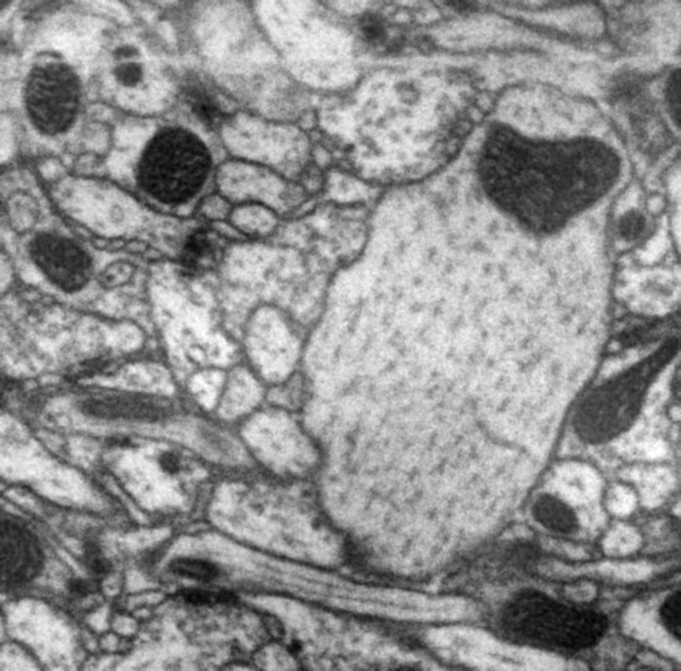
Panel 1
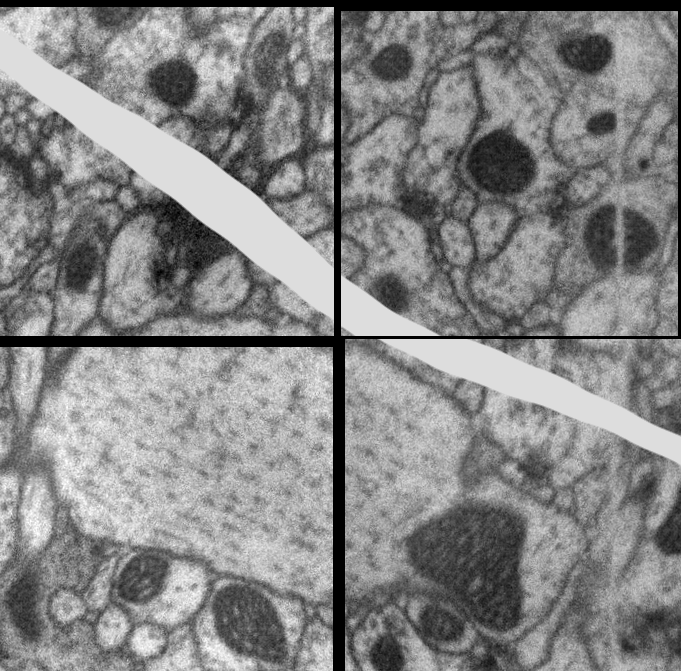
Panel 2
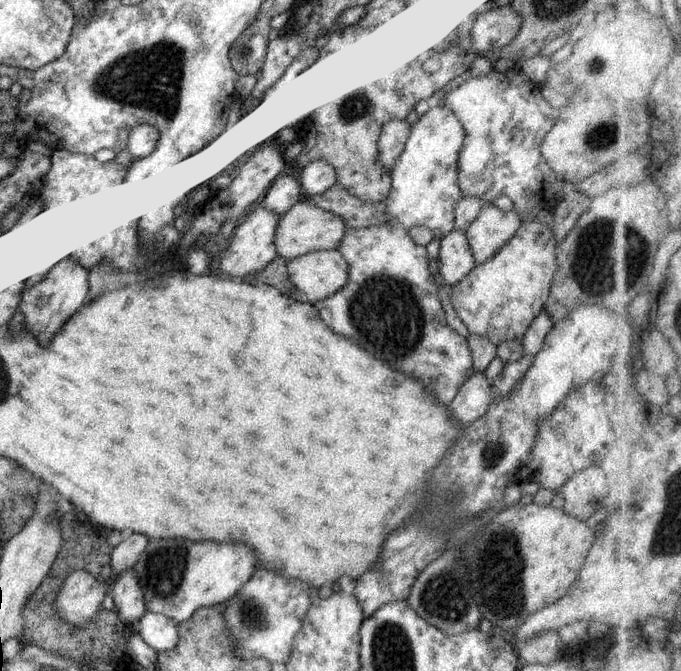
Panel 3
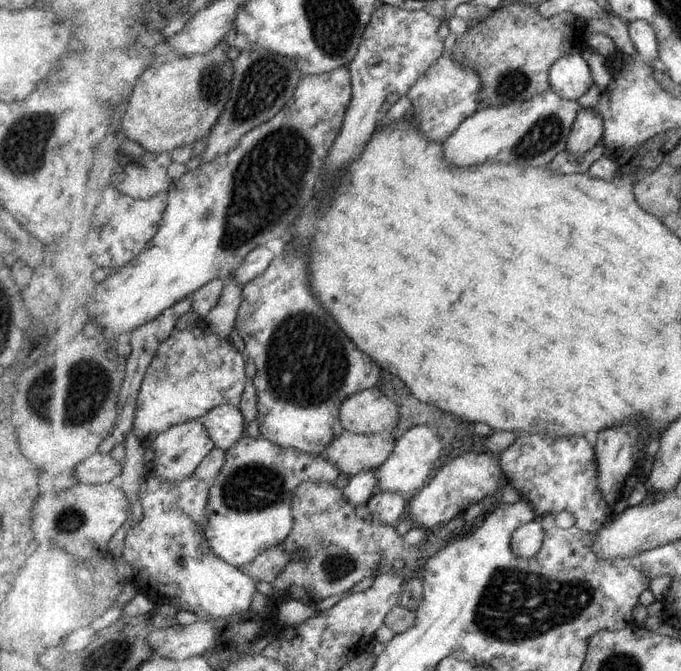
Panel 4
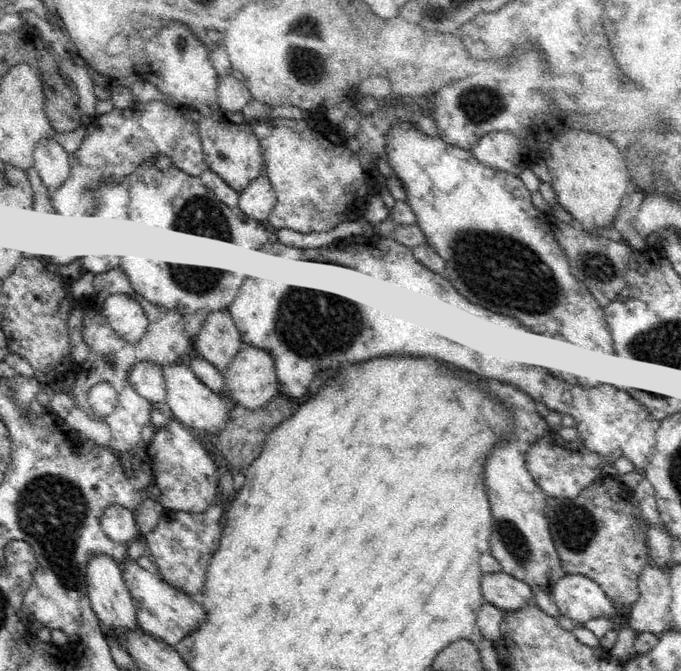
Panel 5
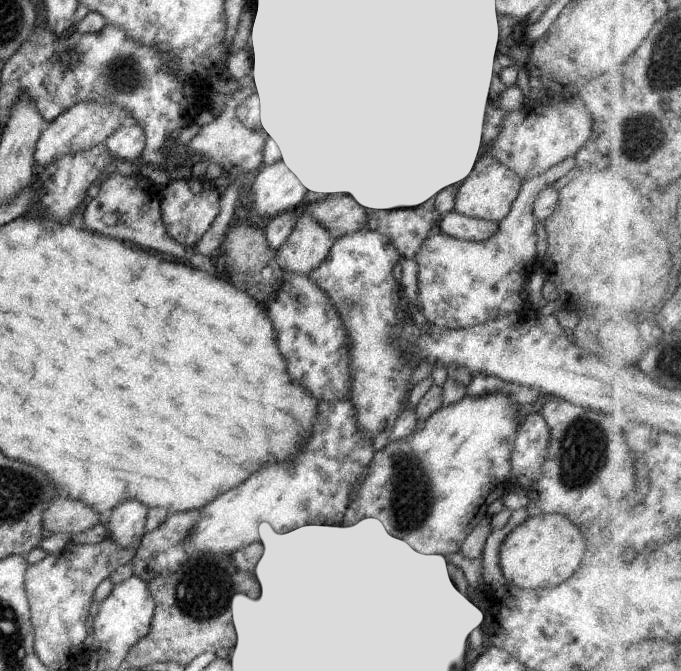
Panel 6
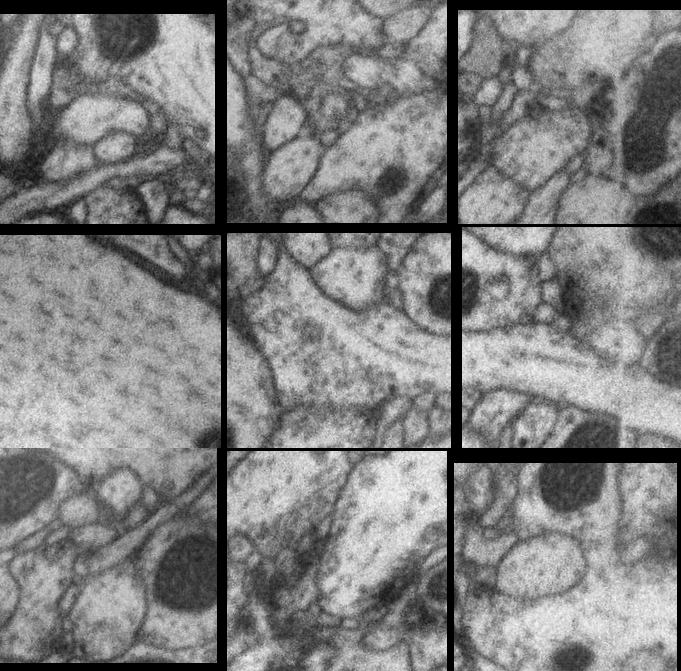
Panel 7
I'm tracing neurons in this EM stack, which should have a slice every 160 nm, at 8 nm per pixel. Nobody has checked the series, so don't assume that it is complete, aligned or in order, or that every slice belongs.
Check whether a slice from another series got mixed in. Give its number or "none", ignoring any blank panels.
none

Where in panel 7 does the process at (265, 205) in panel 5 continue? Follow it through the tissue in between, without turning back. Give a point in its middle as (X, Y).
(528, 234)

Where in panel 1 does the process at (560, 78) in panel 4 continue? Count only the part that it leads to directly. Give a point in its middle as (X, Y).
(621, 499)

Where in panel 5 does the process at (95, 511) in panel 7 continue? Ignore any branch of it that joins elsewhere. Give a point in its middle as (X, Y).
(461, 658)

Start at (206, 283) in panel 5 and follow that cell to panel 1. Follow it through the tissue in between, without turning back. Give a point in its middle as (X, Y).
(107, 209)

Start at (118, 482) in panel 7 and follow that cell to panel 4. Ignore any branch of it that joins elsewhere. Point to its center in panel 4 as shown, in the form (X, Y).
(587, 130)

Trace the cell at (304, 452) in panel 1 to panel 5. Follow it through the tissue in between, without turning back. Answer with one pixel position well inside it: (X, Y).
(194, 406)

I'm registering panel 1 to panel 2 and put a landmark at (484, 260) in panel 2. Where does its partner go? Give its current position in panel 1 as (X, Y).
(267, 196)

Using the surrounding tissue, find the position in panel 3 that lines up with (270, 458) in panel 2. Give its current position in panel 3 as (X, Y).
(294, 439)

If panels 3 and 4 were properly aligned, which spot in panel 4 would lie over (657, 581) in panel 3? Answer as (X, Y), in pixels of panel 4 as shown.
(57, 74)

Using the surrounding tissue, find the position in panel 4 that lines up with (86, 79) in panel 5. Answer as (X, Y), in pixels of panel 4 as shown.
(121, 610)

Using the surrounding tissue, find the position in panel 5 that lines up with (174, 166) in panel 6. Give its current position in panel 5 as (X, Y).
(142, 484)

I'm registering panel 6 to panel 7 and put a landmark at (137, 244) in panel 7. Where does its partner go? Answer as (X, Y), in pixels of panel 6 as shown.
(144, 233)

